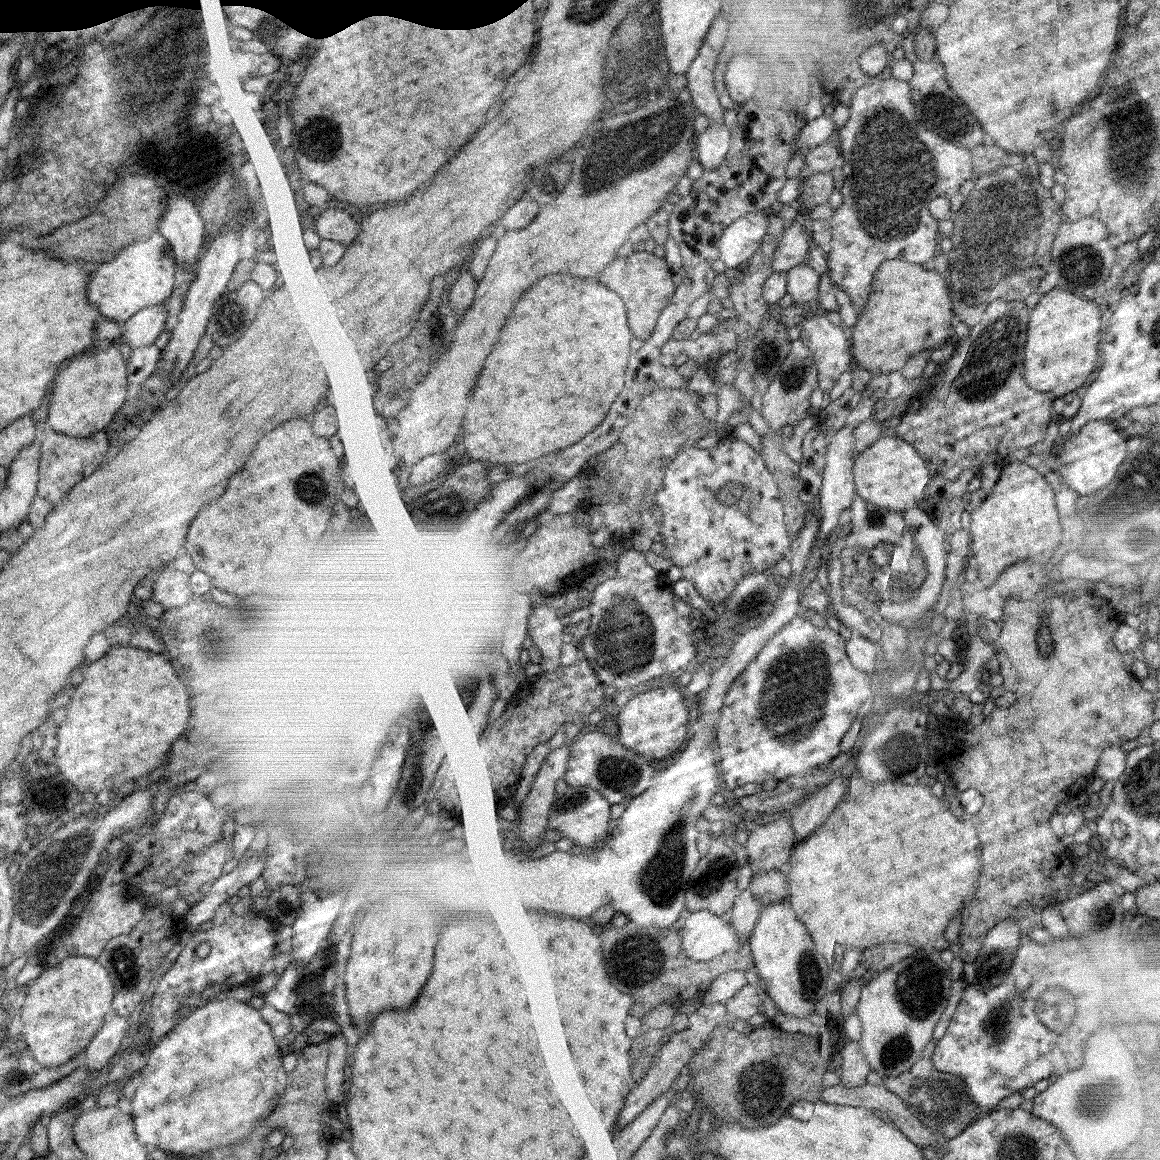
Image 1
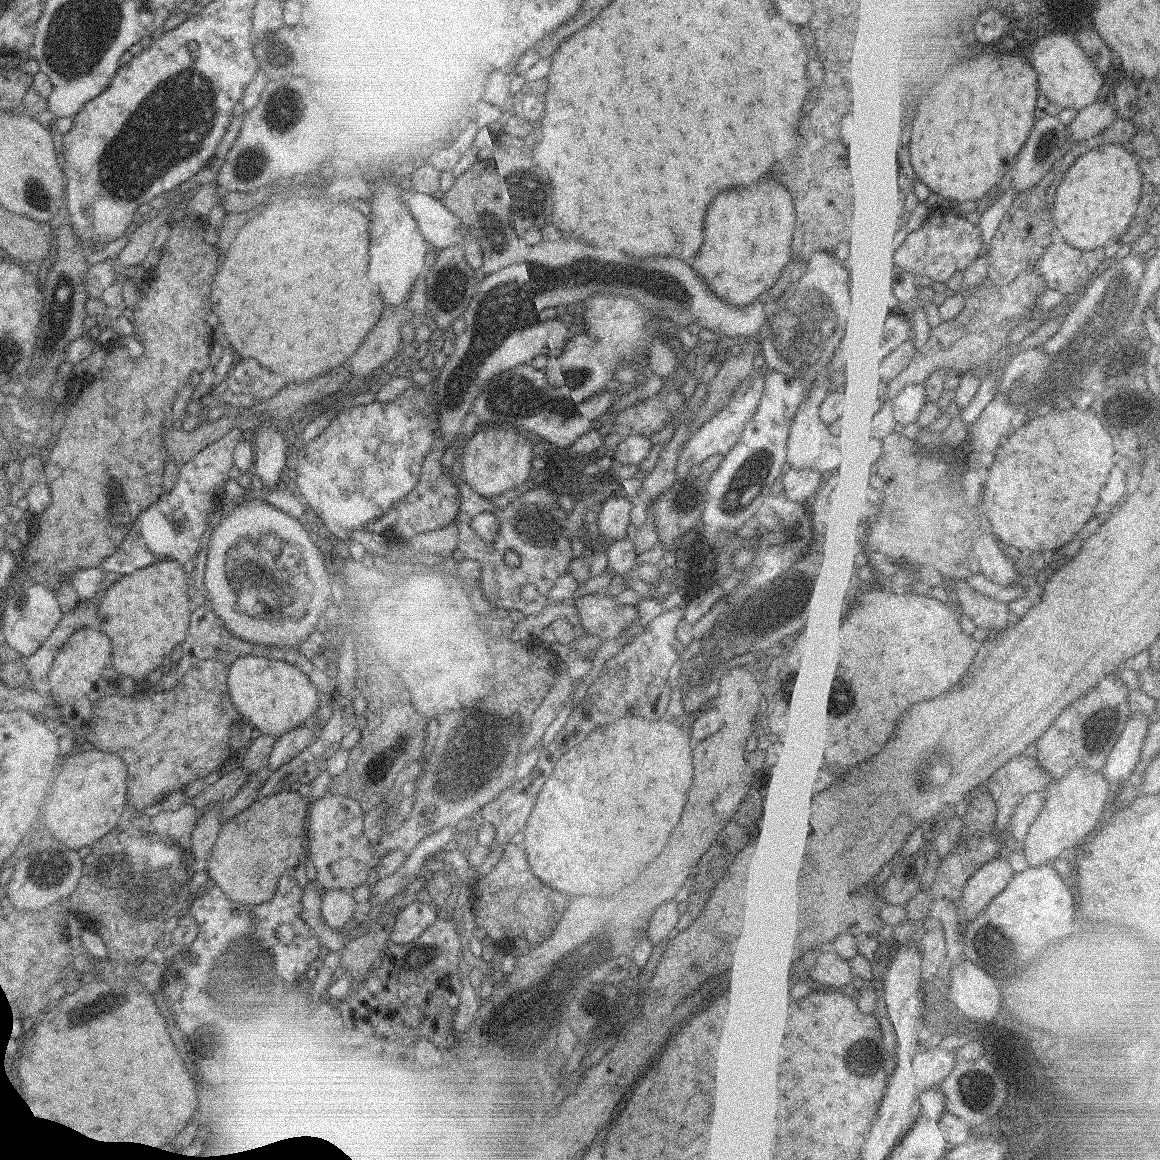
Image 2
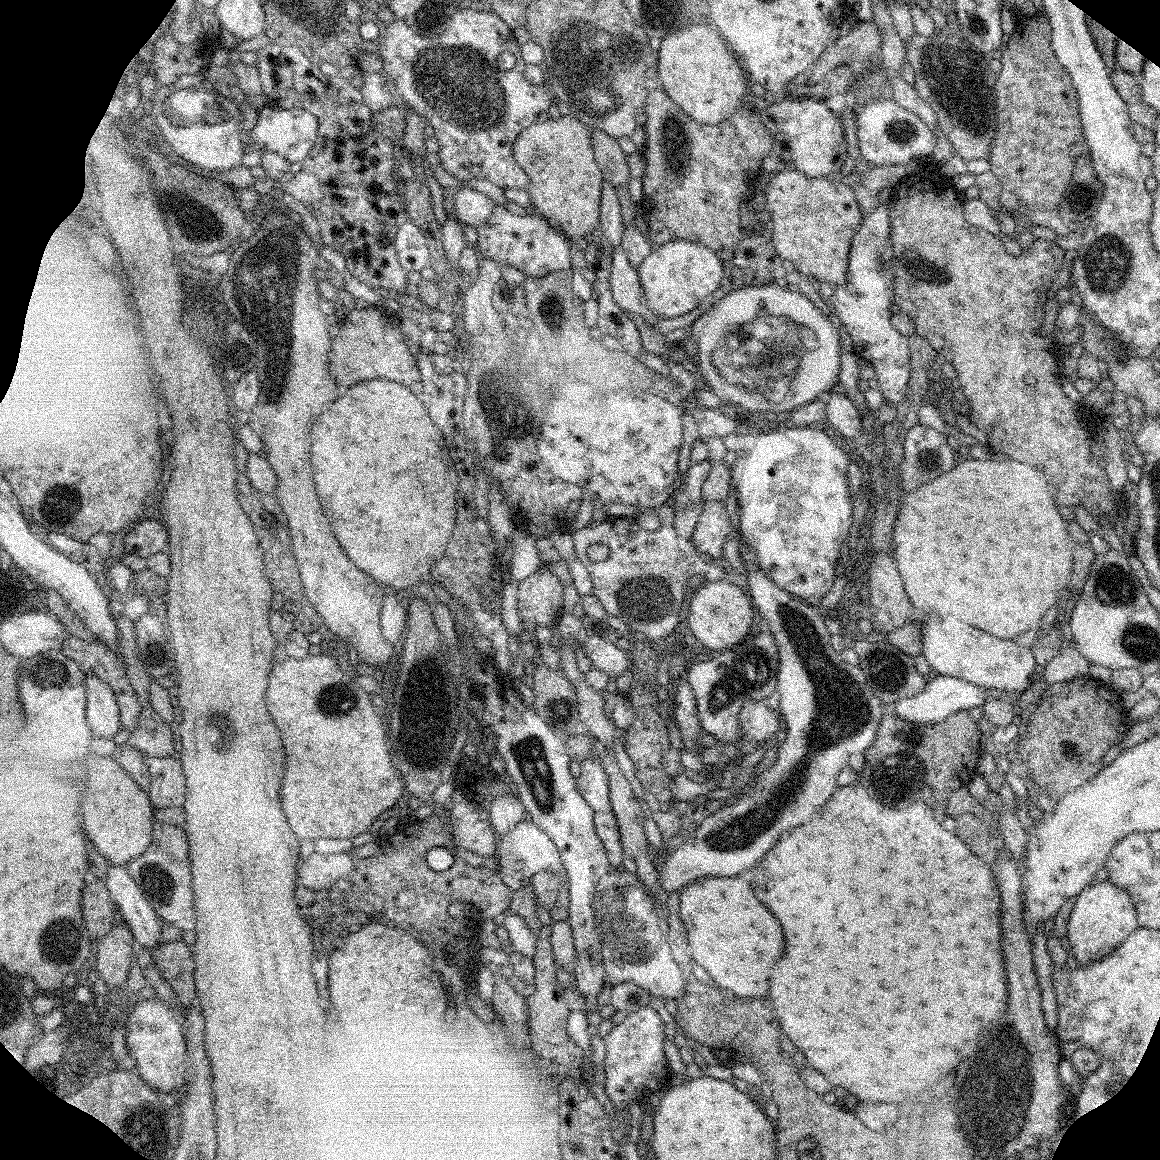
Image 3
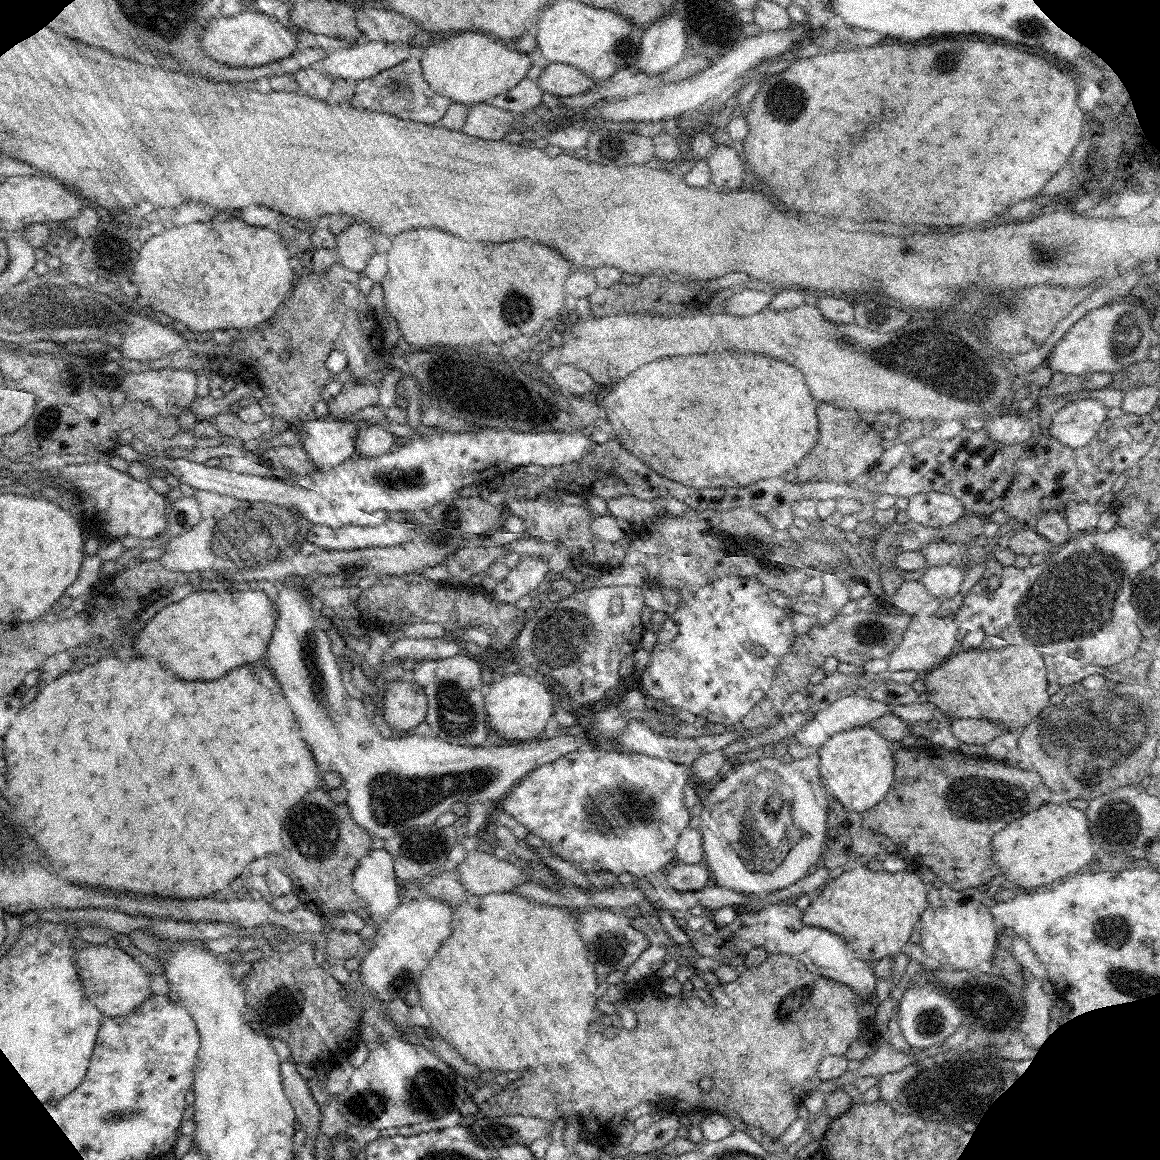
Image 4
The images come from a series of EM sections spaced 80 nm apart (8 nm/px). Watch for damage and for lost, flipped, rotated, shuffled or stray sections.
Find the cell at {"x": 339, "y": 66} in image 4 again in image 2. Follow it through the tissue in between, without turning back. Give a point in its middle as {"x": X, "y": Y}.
{"x": 1127, "y": 752}

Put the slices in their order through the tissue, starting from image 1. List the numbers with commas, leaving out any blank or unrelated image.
1, 4, 3, 2

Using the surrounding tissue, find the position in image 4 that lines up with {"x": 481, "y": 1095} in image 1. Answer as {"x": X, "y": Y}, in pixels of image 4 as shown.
{"x": 135, "y": 791}

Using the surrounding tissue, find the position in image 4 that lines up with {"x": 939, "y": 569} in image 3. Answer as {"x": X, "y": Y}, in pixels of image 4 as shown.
{"x": 505, "y": 931}

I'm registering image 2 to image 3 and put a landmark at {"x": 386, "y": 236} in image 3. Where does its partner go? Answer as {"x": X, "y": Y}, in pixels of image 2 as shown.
{"x": 416, "y": 952}

